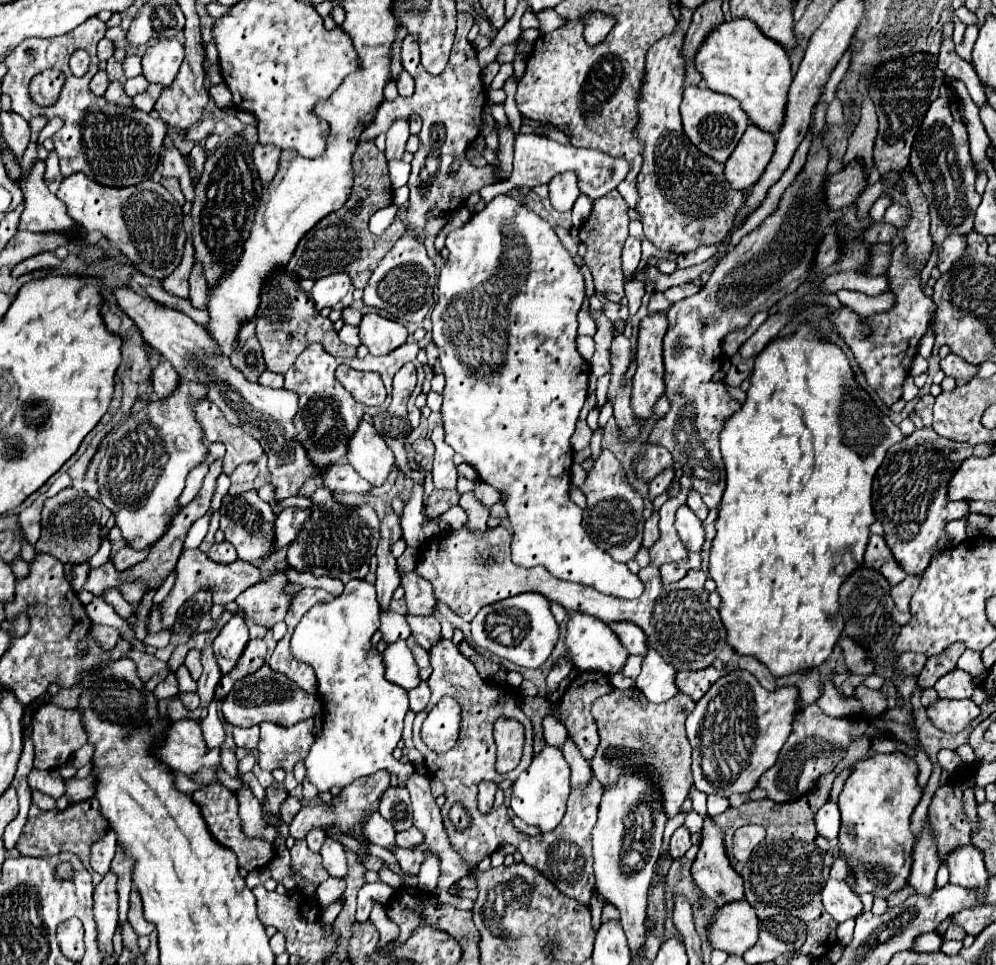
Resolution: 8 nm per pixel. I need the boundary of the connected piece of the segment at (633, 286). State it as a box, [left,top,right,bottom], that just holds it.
[625,282,643,316]

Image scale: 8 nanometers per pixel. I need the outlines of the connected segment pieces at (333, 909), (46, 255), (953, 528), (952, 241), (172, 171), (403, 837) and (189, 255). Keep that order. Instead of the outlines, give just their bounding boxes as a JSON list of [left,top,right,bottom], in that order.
[[321,902,343,924],[13,252,61,278],[947,516,967,548],[937,236,965,272],[163,148,195,202],[397,826,423,848],[163,242,195,298]]

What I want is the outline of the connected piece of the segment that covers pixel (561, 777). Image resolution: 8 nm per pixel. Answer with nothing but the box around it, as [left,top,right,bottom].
[511,746,571,832]

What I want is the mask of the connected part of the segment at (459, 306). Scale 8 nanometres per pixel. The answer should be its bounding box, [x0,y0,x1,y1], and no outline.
[431,194,643,598]

